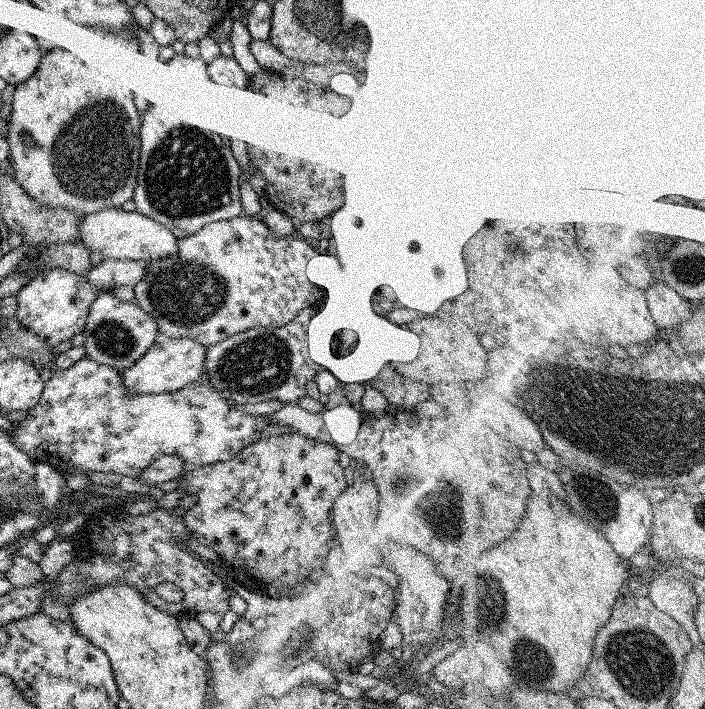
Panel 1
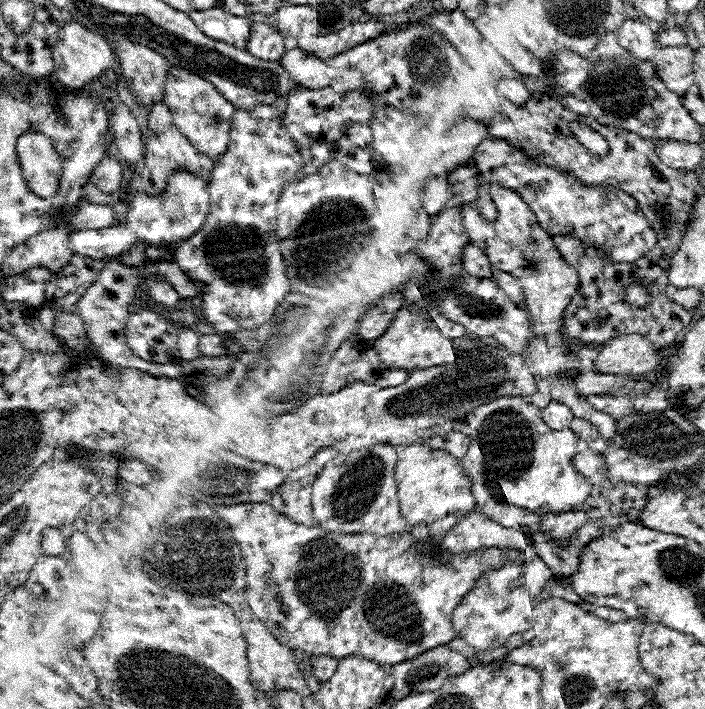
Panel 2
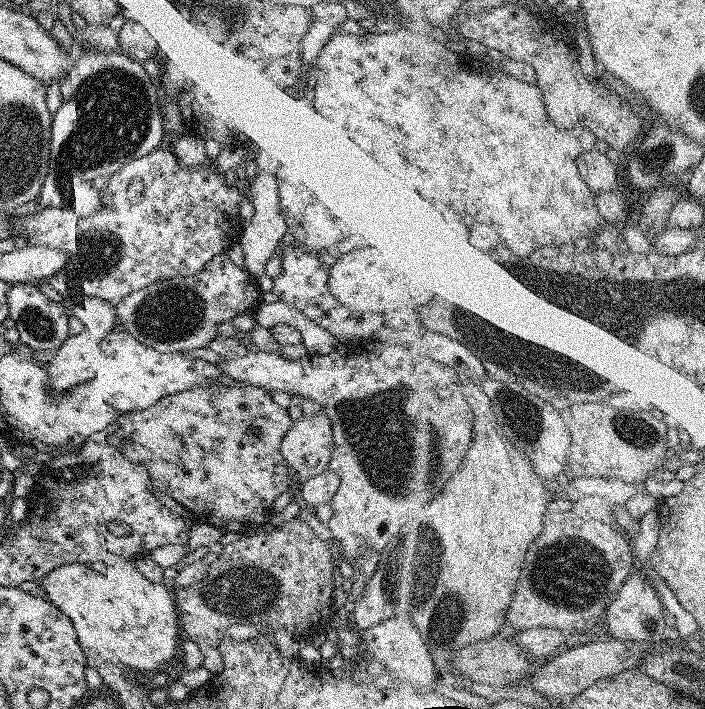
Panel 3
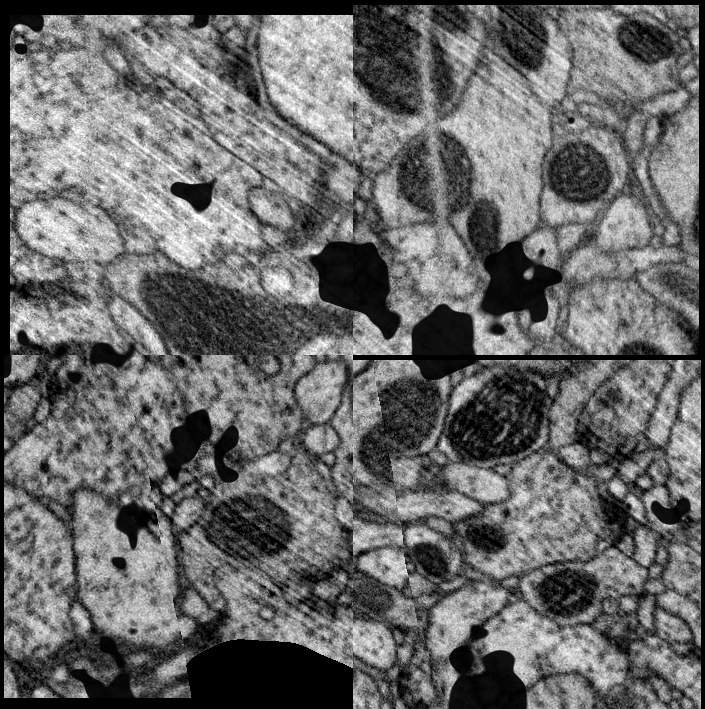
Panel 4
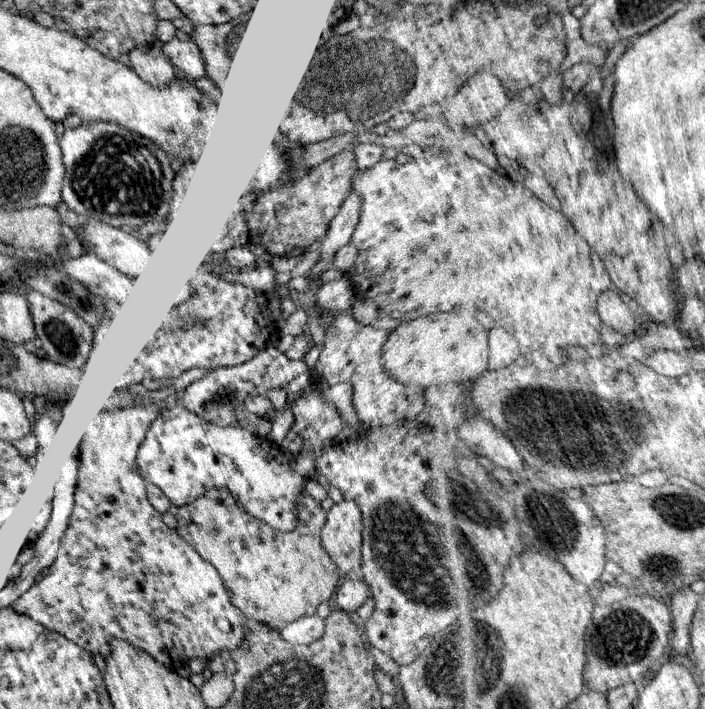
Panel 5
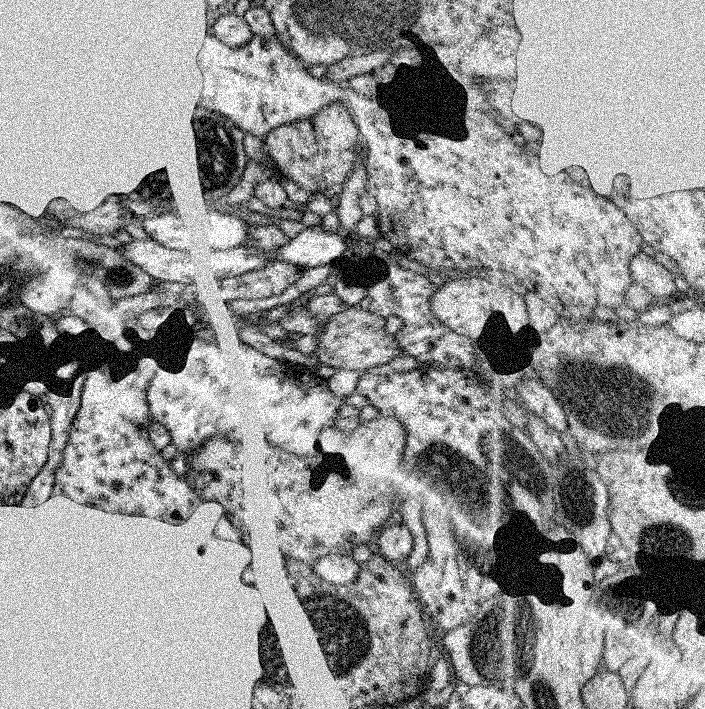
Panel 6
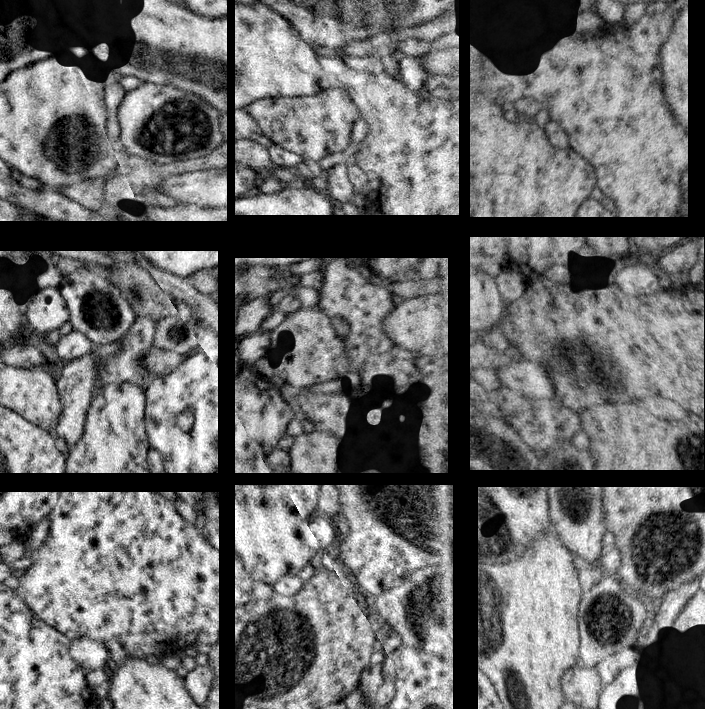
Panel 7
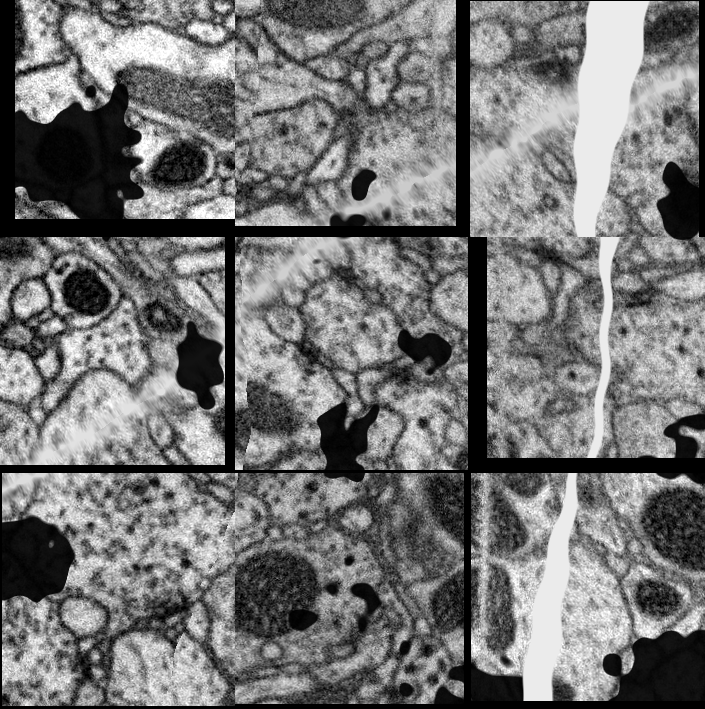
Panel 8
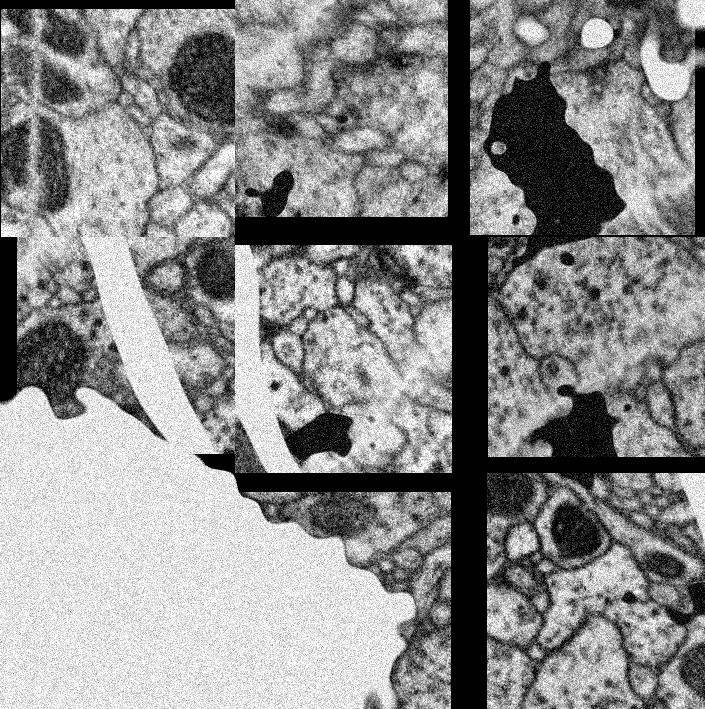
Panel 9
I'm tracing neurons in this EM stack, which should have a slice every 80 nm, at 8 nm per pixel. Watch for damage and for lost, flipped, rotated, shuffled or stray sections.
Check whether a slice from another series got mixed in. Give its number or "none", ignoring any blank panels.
2

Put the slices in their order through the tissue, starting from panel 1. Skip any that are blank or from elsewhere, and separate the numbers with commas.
1, 3, 4, 5, 6, 7, 8, 9

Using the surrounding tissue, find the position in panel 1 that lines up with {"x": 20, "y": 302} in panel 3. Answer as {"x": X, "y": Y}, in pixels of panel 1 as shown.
{"x": 97, "y": 312}

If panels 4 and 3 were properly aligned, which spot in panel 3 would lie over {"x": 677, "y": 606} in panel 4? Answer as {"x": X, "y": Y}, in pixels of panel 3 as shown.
{"x": 286, "y": 312}

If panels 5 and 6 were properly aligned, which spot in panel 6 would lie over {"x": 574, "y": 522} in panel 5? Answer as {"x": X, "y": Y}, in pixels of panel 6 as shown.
{"x": 595, "y": 491}

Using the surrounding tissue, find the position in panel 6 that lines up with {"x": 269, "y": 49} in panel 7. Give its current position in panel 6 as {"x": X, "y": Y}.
{"x": 282, "y": 74}

